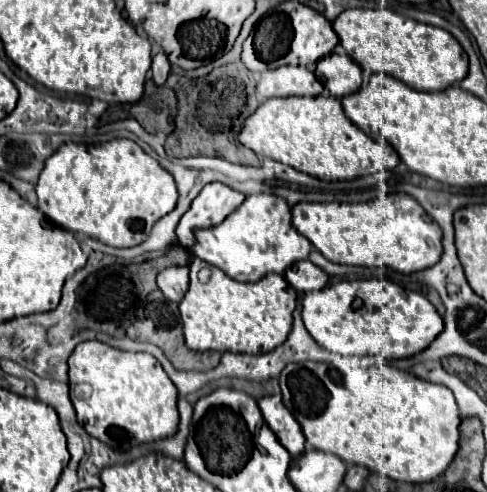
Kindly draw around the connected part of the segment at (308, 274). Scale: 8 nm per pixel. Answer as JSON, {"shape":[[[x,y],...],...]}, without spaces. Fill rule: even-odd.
{"shape":[[[297,261],[285,271],[285,279],[299,291],[299,293],[309,293],[309,291],[319,291],[327,285],[327,273],[313,265],[311,261]]]}

